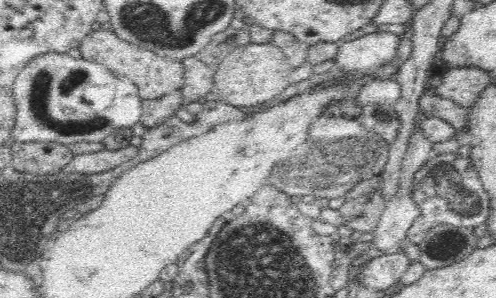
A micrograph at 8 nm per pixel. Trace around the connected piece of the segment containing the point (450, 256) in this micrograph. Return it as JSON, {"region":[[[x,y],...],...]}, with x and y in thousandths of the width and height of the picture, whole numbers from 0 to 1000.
{"region":[[[903,752],[871,762],[841,819],[847,836],[843,876],[861,906],[931,876],[966,832],[964,799],[956,785],[956,765],[915,762]]]}

